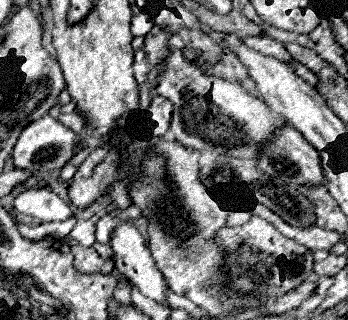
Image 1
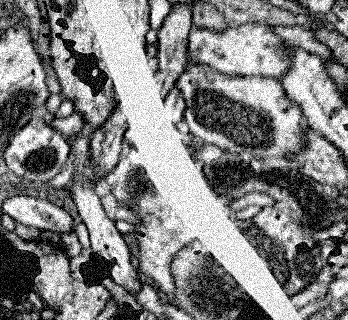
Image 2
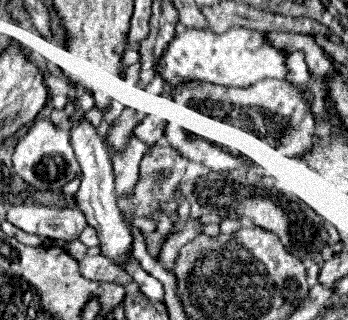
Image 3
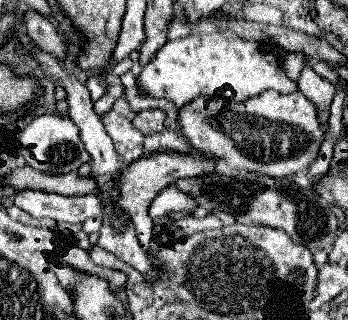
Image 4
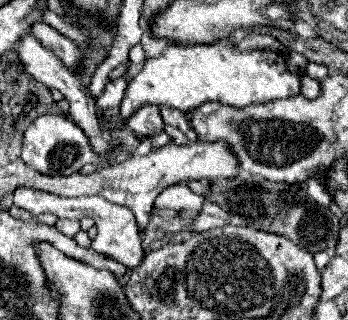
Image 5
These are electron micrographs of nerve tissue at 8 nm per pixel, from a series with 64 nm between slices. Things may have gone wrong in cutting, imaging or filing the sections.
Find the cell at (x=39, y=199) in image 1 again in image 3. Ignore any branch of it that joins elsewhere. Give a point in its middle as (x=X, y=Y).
(x=59, y=225)

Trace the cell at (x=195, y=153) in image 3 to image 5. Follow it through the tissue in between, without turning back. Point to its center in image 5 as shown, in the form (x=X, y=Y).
(x=286, y=142)

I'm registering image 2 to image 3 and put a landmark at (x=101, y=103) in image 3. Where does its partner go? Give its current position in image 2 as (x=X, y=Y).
(x=91, y=103)

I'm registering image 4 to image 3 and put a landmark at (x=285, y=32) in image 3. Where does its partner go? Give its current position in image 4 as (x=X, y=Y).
(x=279, y=44)

